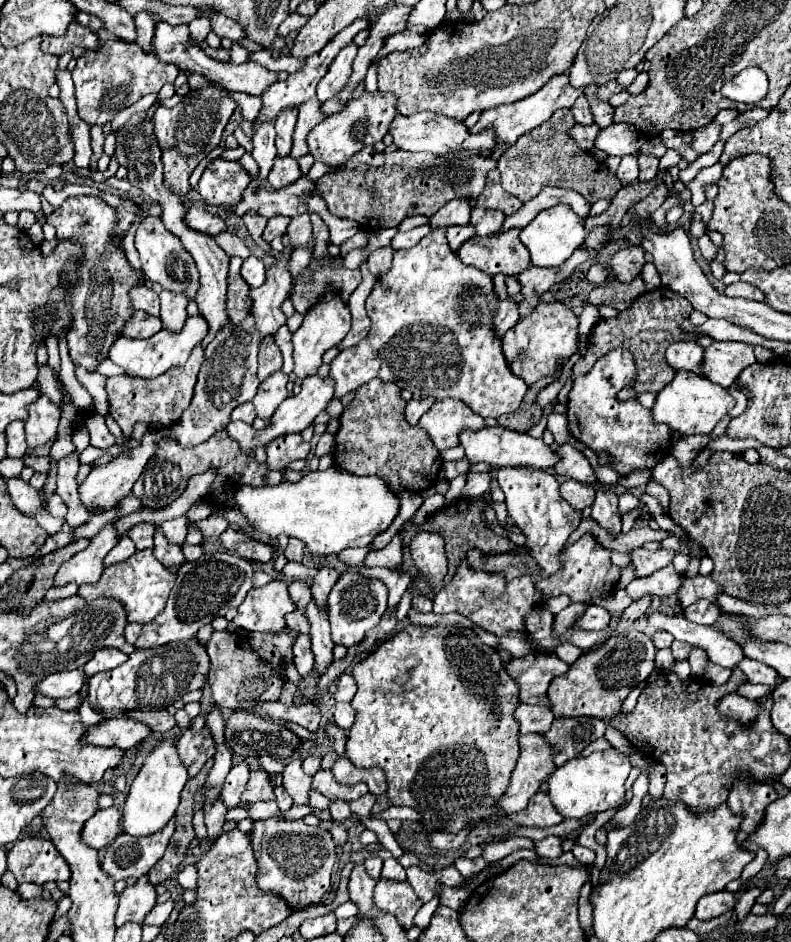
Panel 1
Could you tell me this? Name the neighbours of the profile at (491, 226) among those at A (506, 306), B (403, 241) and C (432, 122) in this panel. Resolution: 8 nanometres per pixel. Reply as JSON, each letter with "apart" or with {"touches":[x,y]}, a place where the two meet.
{"A":"apart","B":"apart","C":"apart"}

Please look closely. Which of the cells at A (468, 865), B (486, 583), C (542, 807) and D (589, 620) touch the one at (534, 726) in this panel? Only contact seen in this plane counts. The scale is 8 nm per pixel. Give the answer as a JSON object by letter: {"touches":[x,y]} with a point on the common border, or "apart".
{"A":"apart","B":"apart","C":"apart","D":"apart"}

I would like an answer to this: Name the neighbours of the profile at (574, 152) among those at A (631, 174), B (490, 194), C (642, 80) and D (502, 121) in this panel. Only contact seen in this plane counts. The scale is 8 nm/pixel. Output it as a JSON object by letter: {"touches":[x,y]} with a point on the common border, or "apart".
{"A":{"touches":[619,180]},"B":{"touches":[505,189]},"C":"apart","D":{"touches":[538,126]}}

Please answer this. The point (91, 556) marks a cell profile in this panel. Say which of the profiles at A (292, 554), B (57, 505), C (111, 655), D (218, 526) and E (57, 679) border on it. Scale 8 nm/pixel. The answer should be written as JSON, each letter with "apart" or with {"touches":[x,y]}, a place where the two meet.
{"A":"apart","B":"apart","C":"apart","D":"apart","E":"apart"}

